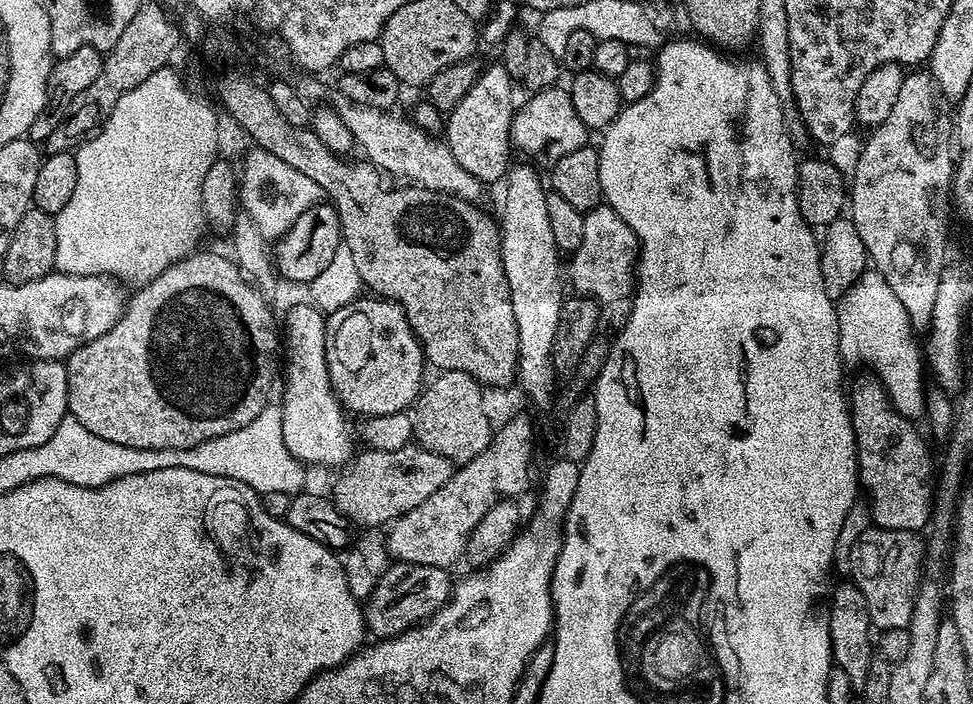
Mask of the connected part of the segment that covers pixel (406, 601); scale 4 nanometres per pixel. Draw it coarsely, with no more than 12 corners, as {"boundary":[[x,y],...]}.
{"boundary":[[389,563],[363,605],[373,637],[391,640],[447,602],[443,568]]}

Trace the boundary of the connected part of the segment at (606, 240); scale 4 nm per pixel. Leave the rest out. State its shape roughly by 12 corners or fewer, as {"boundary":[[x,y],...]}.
{"boundary":[[607,202],[584,213],[566,276],[601,306],[638,283],[640,240]]}

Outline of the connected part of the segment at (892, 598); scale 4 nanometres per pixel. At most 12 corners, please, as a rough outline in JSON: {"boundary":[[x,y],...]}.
{"boundary":[[871,526],[851,583],[873,629],[907,629],[925,541]]}

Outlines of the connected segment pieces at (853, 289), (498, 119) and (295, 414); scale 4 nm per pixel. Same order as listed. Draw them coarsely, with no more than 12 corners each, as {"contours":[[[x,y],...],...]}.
{"contours":[[[865,270],[836,304],[840,359],[901,414],[924,411],[924,360],[902,302]],[[487,65],[446,116],[448,149],[484,186],[514,156],[512,87]],[[290,305],[282,438],[301,464],[354,456],[330,382],[325,313]]]}

